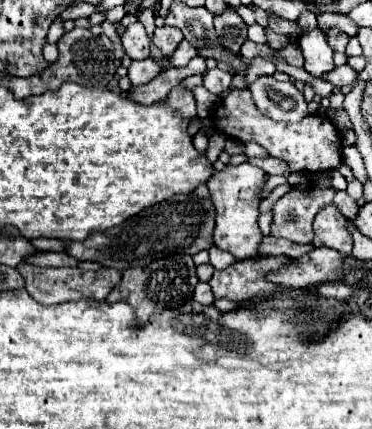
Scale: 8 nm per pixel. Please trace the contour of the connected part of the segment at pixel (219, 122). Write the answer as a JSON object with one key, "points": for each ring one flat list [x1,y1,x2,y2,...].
{"points":[[231,89,223,99,219,109,215,111,215,127,231,139,241,143,253,141,269,151,271,157,283,159,289,163,289,169,295,173,325,173,337,169,341,165,341,137,329,117,323,115,307,115,299,123,277,123,269,117,261,115,257,107,253,107,253,99,249,89]]}

